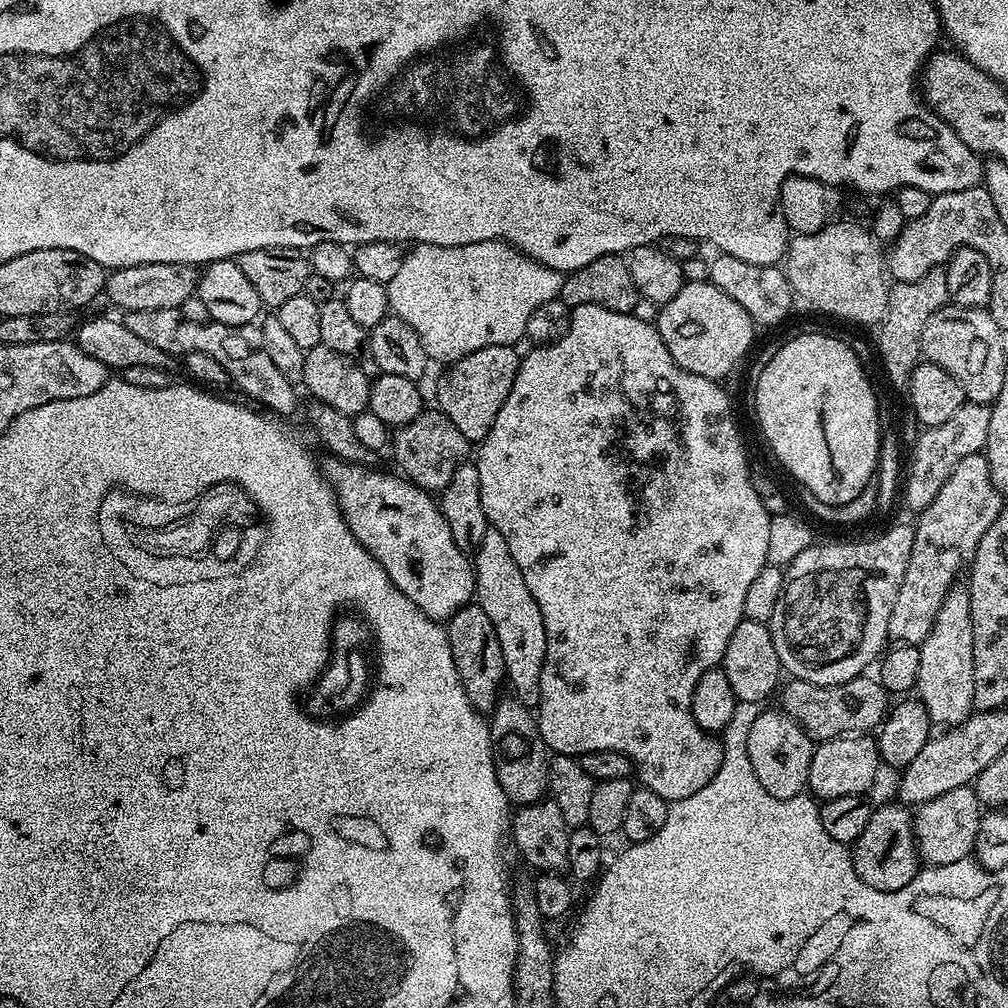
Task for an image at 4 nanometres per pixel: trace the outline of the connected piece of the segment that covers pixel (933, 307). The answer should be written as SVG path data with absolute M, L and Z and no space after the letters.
M943 267L930 270L930 274L918 278L918 282L896 282L889 287L888 305L883 320L878 324L878 329L880 328L878 360L884 363L884 372L894 387L900 390L907 389L917 364L922 360L920 355L922 330L926 322L930 322L930 314L934 314L948 303L948 287Z

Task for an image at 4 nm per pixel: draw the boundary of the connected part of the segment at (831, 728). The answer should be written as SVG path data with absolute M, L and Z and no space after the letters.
M868 674L855 676L853 680L848 680L844 684L815 684L814 682L806 682L795 678L789 679L787 682L788 685L786 685L787 683L783 685L783 688L785 687L784 693L782 693L783 688L779 693L779 696L781 695L779 707L813 742L832 740L835 736L871 733L883 724L885 715L890 708L889 697L886 695L879 679L872 677L871 680Z

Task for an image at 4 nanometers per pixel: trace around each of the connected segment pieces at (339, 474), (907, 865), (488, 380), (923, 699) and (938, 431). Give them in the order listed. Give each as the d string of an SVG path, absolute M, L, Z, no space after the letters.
M328 458L322 464L322 472L332 486L346 526L382 566L387 580L394 582L422 614L437 622L447 622L473 599L476 590L473 561L454 542L439 503L429 493L395 471L383 472L372 467Z
M899 803L884 804L873 807L870 822L866 822L866 830L858 834L855 844L851 845L852 865L866 882L866 886L874 886L879 892L897 892L906 887L922 867L919 851L916 847L916 835L912 833L912 816L904 813Z
M507 344L506 346L486 346L482 350L474 350L474 354L466 354L466 358L456 360L443 369L444 377L436 388L436 400L439 411L444 413L458 431L469 442L482 442L486 434L494 426L494 418L498 418L498 410L502 410L502 402L506 402L506 394L510 394L510 386L514 386L514 378L518 374L521 353Z
M953 587L948 597L942 602L938 610L938 618L934 618L934 626L930 634L918 646L918 682L914 689L920 703L926 706L926 714L932 719L933 725L943 726L945 729L955 728L957 724L968 719L974 709L974 630L970 622L970 598L963 587Z
M966 402L962 406L958 406L958 410L954 410L953 416L946 418L946 422L942 422L942 426L924 428L921 431L921 436L917 438L916 445L912 448L912 461L909 464L907 461L906 479L902 484L903 503L904 500L908 503L908 508L913 514L924 512L926 506L930 506L930 502L934 502L934 498L938 498L938 490L942 490L942 486L946 486L946 478L950 478L950 474L954 470L954 466L958 466L958 462L962 462L964 458L970 458L975 452L983 453L987 449L991 413L989 405Z

